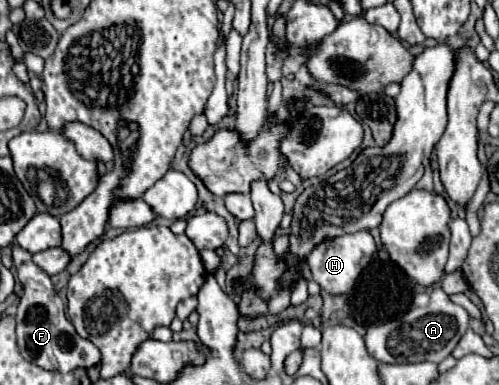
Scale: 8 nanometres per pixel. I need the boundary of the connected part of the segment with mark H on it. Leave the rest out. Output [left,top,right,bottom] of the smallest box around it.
[307,230,377,296]

